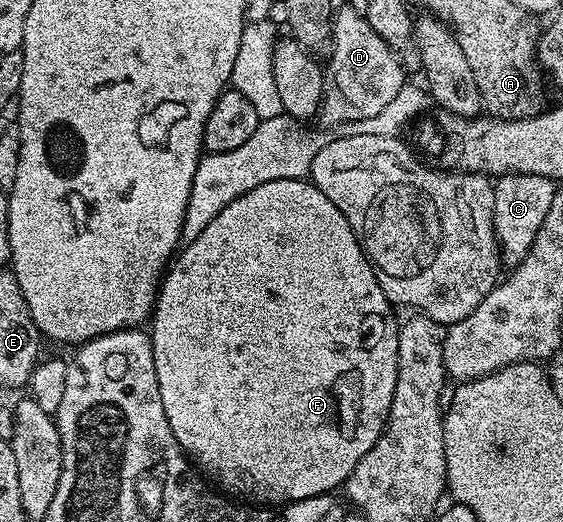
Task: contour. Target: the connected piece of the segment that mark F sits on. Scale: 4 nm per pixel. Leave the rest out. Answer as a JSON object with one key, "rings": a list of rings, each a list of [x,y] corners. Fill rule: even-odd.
{"rings":[[[309,179],[264,182],[260,186],[256,186],[256,190],[248,190],[246,196],[236,198],[236,202],[228,202],[228,206],[224,206],[224,210],[220,210],[220,214],[216,214],[216,218],[212,222],[208,222],[208,226],[204,226],[200,238],[196,238],[192,243],[185,245],[173,257],[172,263],[167,267],[160,281],[158,294],[154,301],[152,319],[148,324],[152,354],[156,362],[156,382],[160,382],[160,402],[164,402],[164,414],[168,414],[168,426],[172,426],[172,434],[176,434],[176,442],[182,447],[183,452],[188,454],[189,459],[223,493],[234,498],[241,498],[246,502],[253,502],[258,506],[291,504],[304,498],[333,493],[335,491],[333,488],[341,489],[347,478],[352,474],[352,470],[356,470],[356,462],[360,462],[360,458],[364,458],[364,454],[368,454],[368,450],[372,450],[372,446],[380,438],[390,413],[392,394],[396,390],[396,374],[398,373],[398,329],[400,327],[399,321],[397,319],[394,321],[393,311],[395,312],[395,309],[384,294],[384,290],[374,273],[374,267],[370,265],[370,259],[364,254],[352,226],[348,226],[348,218],[344,218],[344,214],[340,214],[340,210],[336,210],[336,206],[332,206],[332,202],[328,202],[328,198],[324,198],[324,194],[320,194],[320,190],[313,187]]]}

